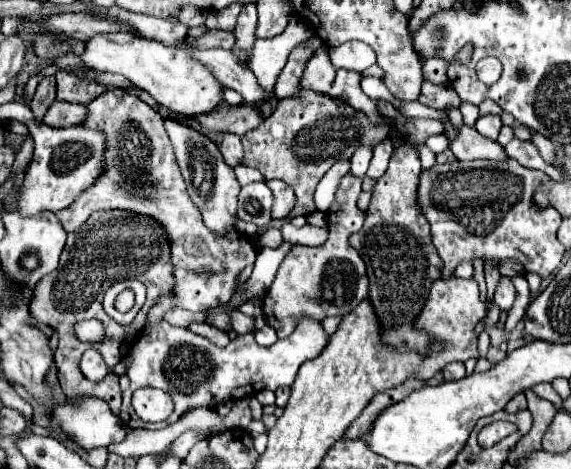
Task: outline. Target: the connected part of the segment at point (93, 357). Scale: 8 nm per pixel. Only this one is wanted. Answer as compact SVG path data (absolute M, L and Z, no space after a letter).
M87 349L81 357L81 371L89 381L103 381L107 373L115 371L117 375L123 375L123 363L119 363L115 369L107 367L101 353L97 349Z

